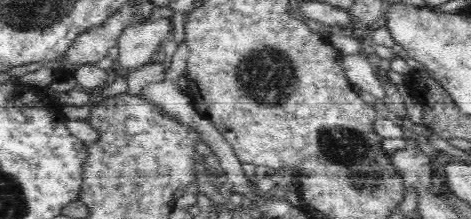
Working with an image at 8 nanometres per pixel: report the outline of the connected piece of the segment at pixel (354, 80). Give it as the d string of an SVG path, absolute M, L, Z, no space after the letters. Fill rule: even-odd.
M363 54L345 55L343 59L346 76L349 77L350 84L357 90L365 90L372 94L378 101L386 95L380 75L372 69L371 64Z

